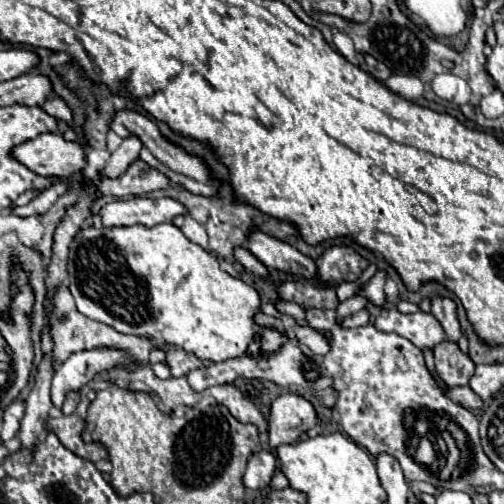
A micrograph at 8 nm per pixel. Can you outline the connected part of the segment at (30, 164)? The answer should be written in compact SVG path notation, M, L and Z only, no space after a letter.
M51 132L15 146L13 156L29 170L41 176L57 176L61 180L69 180L85 168L85 146Z

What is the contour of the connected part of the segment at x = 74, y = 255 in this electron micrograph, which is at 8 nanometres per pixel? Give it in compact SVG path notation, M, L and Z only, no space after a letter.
M159 224L155 228L87 226L79 230L69 246L69 290L77 302L77 310L87 318L103 322L123 334L163 340L201 360L223 362L227 358L241 358L247 354L247 346L257 334L263 342L263 356L273 354L287 340L281 332L255 324L253 314L261 304L255 288L223 272L219 260L211 256L209 250L193 244L175 224Z

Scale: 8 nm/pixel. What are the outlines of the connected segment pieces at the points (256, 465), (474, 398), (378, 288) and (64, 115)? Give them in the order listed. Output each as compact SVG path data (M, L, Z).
M259 450L259 452L251 454L245 476L243 476L243 484L251 490L261 490L261 488L269 486L275 466L277 466L277 458L269 450Z
M469 386L453 388L453 390L449 388L449 390L445 390L445 394L447 394L453 402L457 402L457 404L469 408L469 410L481 410L481 408L483 408L483 400L481 400Z
M379 270L367 284L361 284L359 294L363 294L375 306L383 306L383 302L385 302L385 292L383 292L385 280L387 280L387 272L385 270Z
M55 94L45 100L43 110L49 112L51 116L55 116L57 120L63 120L63 122L67 122L67 124L71 122L71 108L65 104L63 98L59 98L59 96L55 96Z

